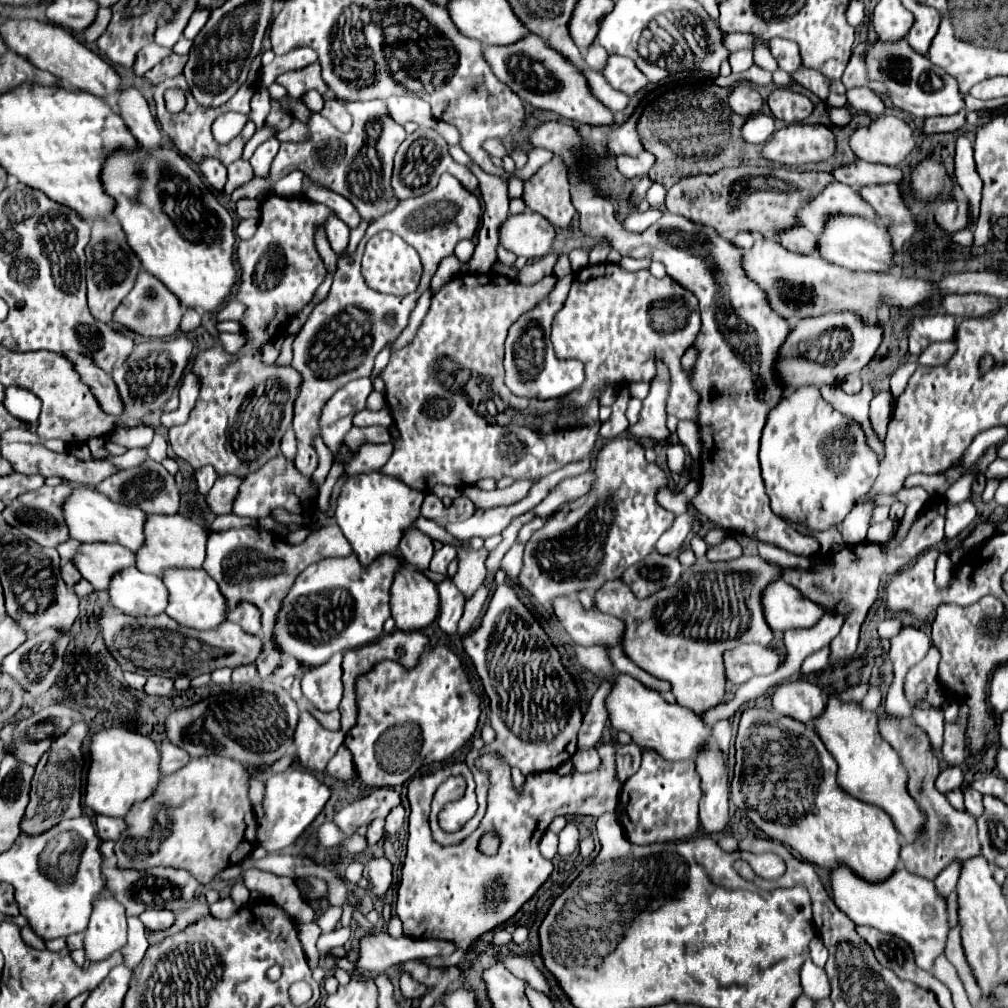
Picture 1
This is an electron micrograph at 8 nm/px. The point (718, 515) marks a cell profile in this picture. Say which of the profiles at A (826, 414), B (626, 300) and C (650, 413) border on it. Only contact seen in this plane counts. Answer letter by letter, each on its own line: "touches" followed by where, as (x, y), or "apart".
A: touches (761, 475)
B: touches (697, 302)
C: apart

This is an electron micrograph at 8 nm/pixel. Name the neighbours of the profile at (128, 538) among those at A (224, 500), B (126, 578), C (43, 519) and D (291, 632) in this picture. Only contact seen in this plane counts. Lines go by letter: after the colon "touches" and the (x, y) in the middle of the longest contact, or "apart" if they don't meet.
A: apart
B: apart
C: touches (62, 514)
D: apart

